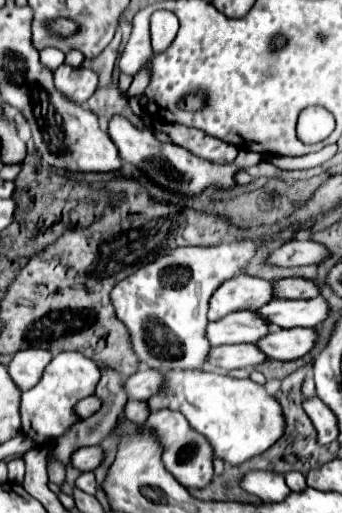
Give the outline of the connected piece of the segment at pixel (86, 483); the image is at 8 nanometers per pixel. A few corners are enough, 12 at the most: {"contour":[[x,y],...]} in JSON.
{"contour":[[83,472],[77,478],[77,488],[87,494],[95,494],[95,474]]}

